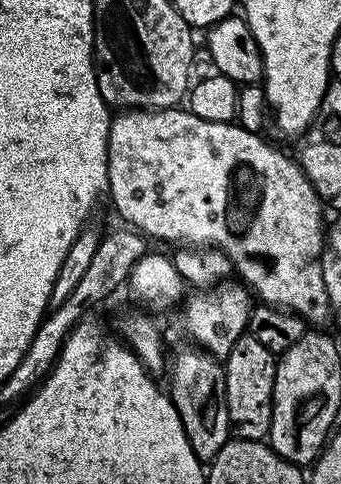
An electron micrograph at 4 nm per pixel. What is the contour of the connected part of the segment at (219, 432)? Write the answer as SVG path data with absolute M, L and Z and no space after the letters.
M198 348L183 349L175 358L170 358L171 402L177 407L177 415L185 427L185 435L189 439L189 447L197 455L201 463L214 461L215 456L225 447L232 436L231 420L225 403L225 379L222 364L210 353Z

